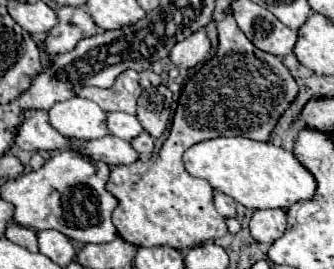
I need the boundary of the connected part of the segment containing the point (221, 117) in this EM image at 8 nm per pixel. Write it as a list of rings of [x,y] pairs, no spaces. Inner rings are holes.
[[[224,16],[216,22],[216,30],[218,50],[184,84],[170,134],[160,152],[146,162],[138,160],[110,170],[106,190],[118,198],[112,222],[118,236],[134,246],[172,246],[186,250],[226,236],[224,218],[212,202],[214,190],[206,180],[192,178],[184,170],[184,150],[218,136],[244,136],[266,142],[278,118],[298,96],[298,84],[288,68],[278,56],[258,50],[238,28],[234,16]],[[274,86],[278,90],[272,90]],[[274,96],[278,96],[278,106]]]

